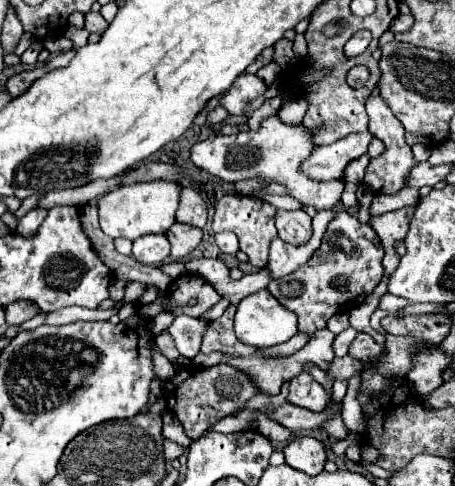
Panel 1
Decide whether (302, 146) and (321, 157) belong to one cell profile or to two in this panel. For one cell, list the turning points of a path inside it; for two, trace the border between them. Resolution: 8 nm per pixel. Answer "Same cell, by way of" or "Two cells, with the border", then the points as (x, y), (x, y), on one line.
Two cells, with the border (317, 145), (311, 156), (307, 157), (301, 165), (304, 174), (317, 181), (343, 180)

